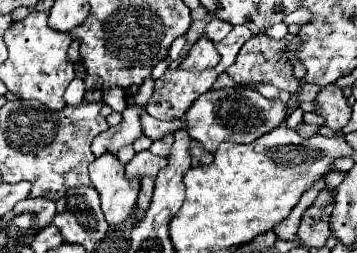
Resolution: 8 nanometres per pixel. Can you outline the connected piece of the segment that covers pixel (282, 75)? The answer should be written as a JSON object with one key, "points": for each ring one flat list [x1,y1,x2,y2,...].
{"points":[[255,35,251,37,239,51,235,63,231,67,227,67,227,75,237,83,237,85,257,85,257,83,267,83,267,85,273,85,281,91,287,91,287,93,297,93,299,87,301,87,301,81,293,77,293,65,291,61,285,57,285,51,287,49,287,43,281,39,281,41,273,41,265,35]]}

